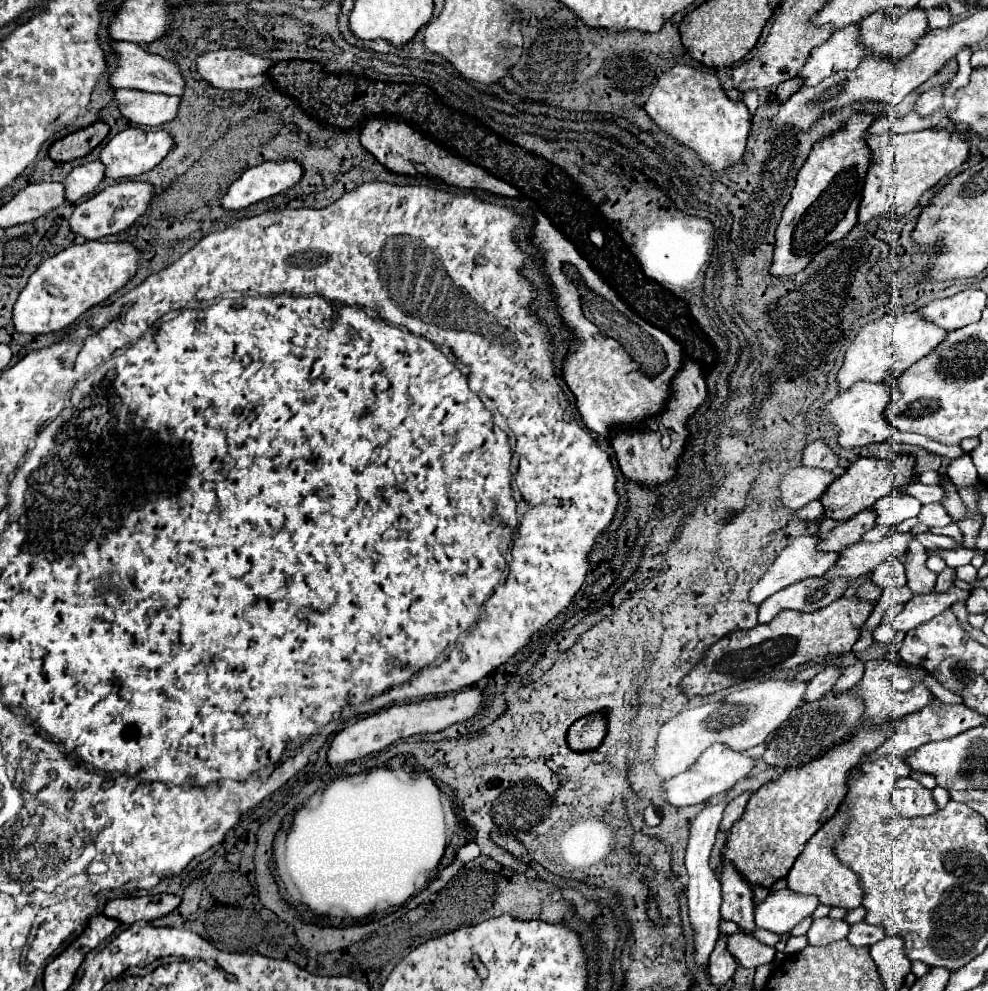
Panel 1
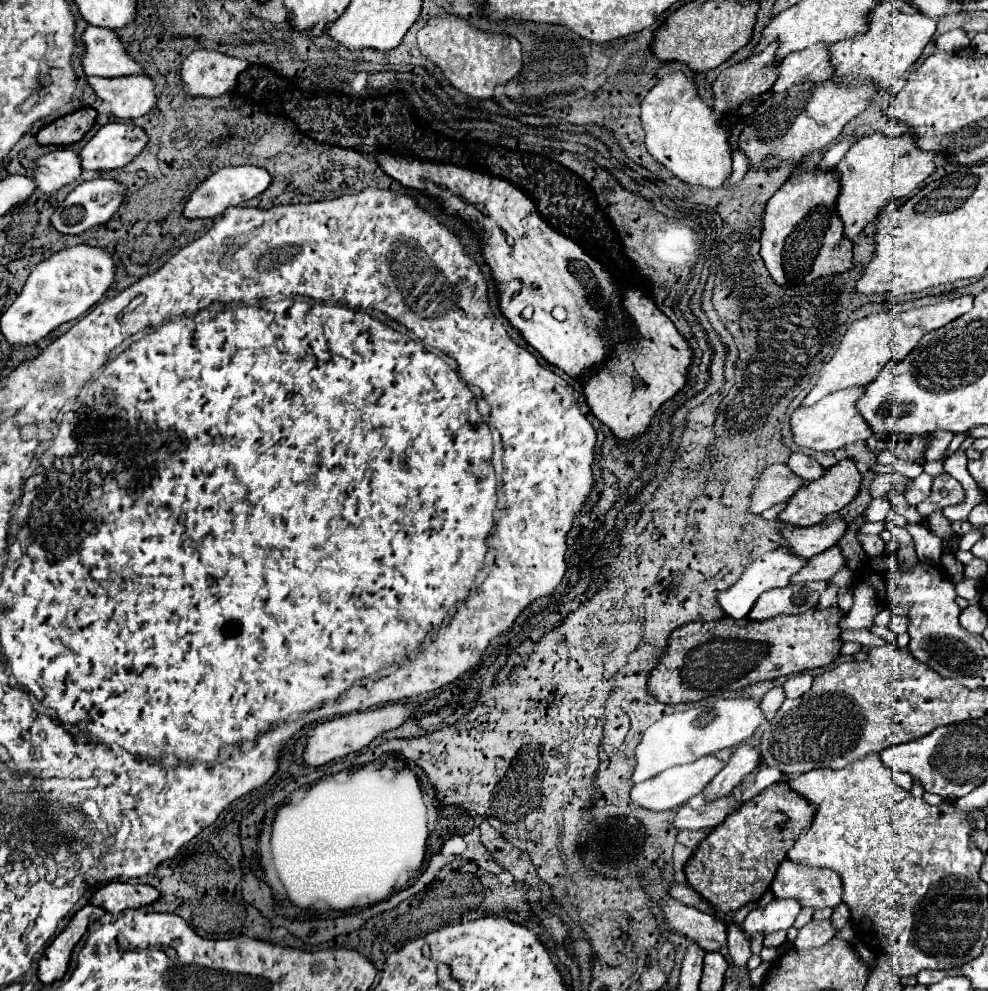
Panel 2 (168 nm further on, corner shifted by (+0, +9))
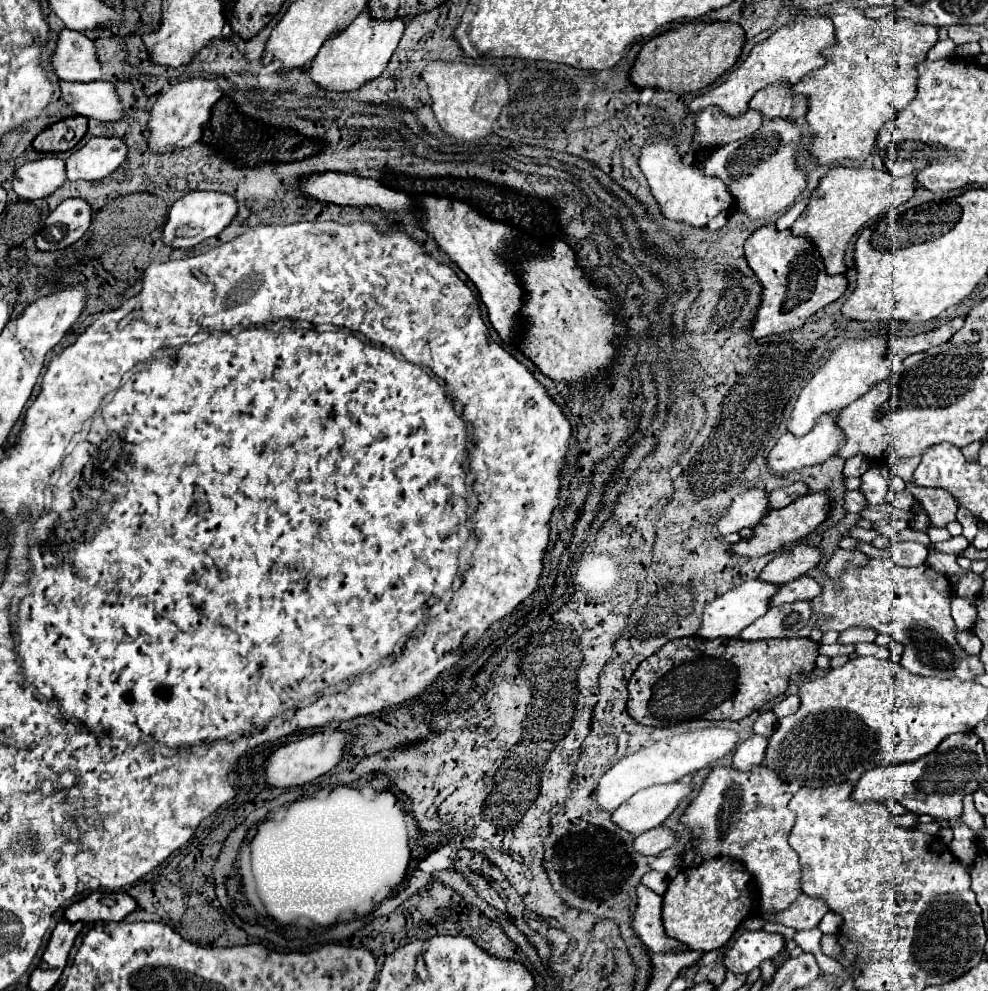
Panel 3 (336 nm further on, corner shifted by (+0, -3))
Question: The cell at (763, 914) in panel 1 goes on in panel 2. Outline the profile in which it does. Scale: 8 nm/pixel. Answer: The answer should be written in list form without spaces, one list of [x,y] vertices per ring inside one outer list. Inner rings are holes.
[[[774,898],[766,906],[754,908],[742,922],[742,928],[746,930],[748,936],[752,936],[754,932],[770,934],[776,930],[788,930],[794,924],[800,910],[802,906],[794,898],[782,898],[782,900]]]

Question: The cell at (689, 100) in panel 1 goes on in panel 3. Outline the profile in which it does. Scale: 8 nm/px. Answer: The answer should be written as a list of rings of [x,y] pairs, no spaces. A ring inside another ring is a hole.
[[[654,130],[654,136],[648,140],[640,154],[640,168],[648,180],[650,194],[660,206],[662,216],[668,220],[682,222],[692,228],[704,228],[716,214],[732,208],[732,196],[726,184],[718,178],[704,176],[698,164],[686,164],[684,158],[680,158],[676,152],[674,138],[666,132]]]

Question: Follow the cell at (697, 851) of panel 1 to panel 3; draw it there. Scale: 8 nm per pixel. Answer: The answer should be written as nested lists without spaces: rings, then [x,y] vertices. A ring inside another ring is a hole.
[[[752,734],[748,740],[740,742],[734,750],[732,766],[738,770],[750,770],[754,764],[764,762],[764,752],[768,746],[768,738],[760,734]]]

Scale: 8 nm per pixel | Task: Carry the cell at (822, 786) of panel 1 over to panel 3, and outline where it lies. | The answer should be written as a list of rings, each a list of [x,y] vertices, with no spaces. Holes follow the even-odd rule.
[[[716,858],[710,862],[704,862],[702,866],[694,870],[684,870],[676,878],[670,880],[666,894],[662,896],[662,922],[664,922],[664,932],[678,940],[684,950],[698,950],[698,952],[712,952],[722,948],[730,936],[734,934],[736,926],[748,918],[754,912],[756,906],[756,894],[752,892],[752,886],[748,886],[750,876],[744,874],[744,868],[736,866],[734,862],[726,858]]]

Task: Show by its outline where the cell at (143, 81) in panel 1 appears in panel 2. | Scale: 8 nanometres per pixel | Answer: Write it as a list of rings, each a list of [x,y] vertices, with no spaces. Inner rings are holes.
[[[88,26],[82,34],[86,44],[86,54],[82,56],[82,66],[88,76],[118,78],[142,74],[146,76],[142,64],[138,64],[130,52],[124,48],[122,40],[114,30]]]

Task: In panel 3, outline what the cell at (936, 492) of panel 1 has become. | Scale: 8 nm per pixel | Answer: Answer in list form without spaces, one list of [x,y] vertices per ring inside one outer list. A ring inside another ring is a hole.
[[[860,490],[844,494],[844,510],[846,512],[860,512],[864,506],[866,506],[866,498]]]

